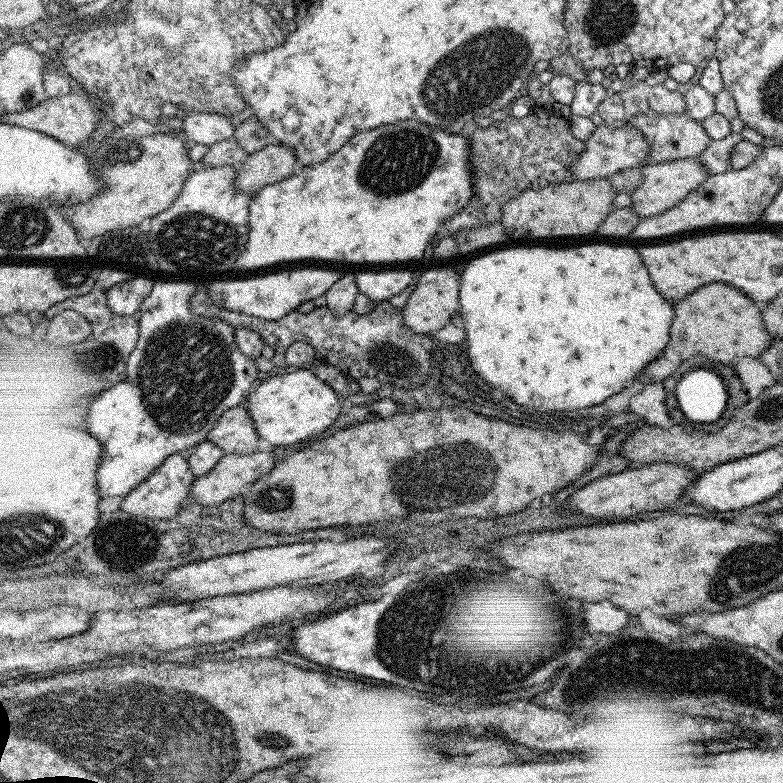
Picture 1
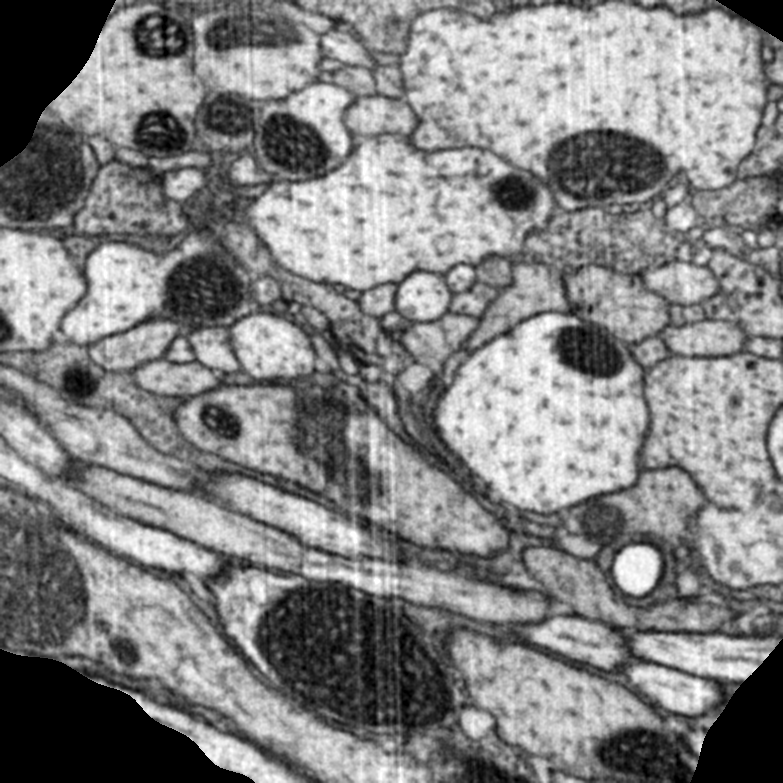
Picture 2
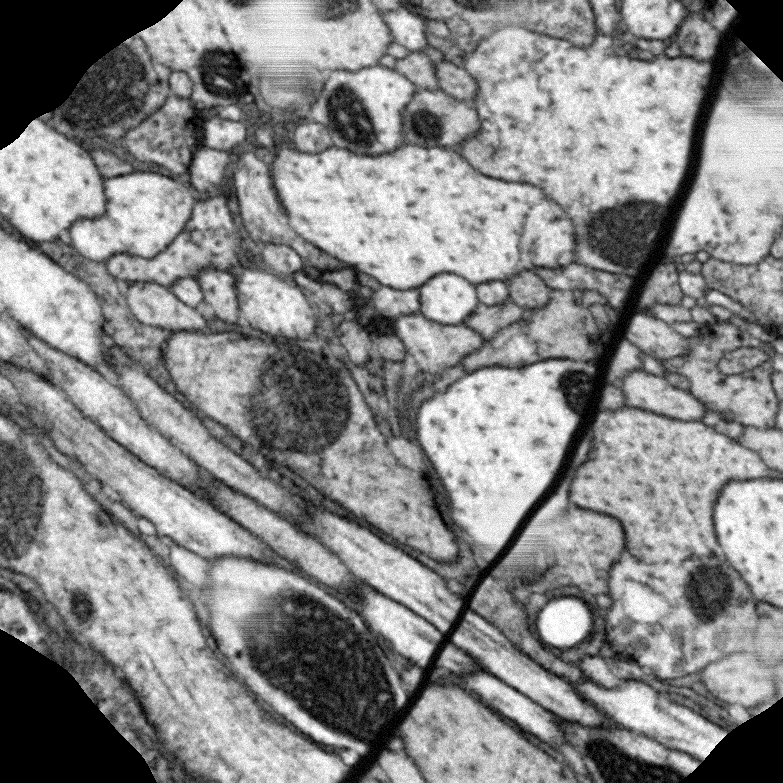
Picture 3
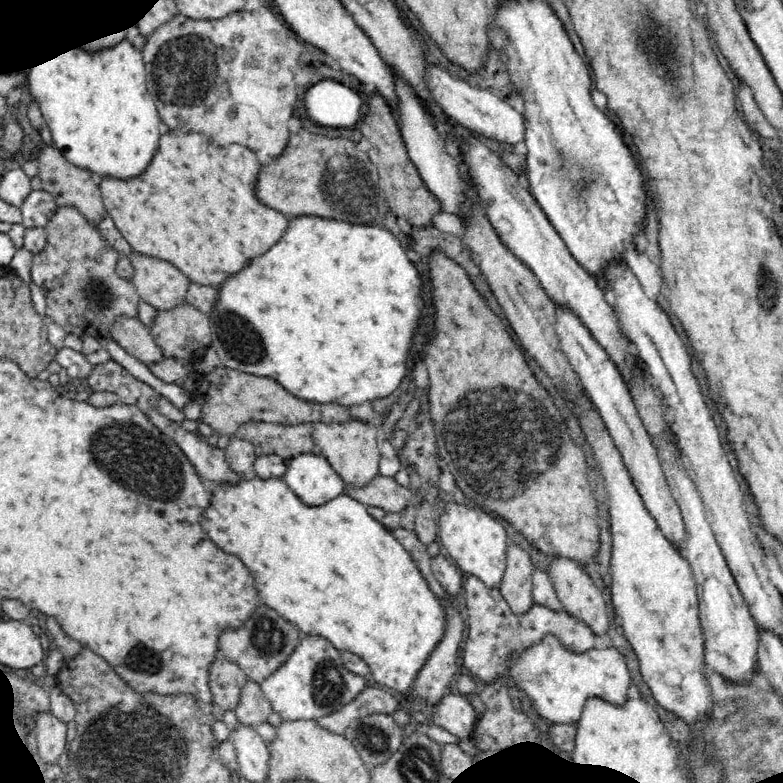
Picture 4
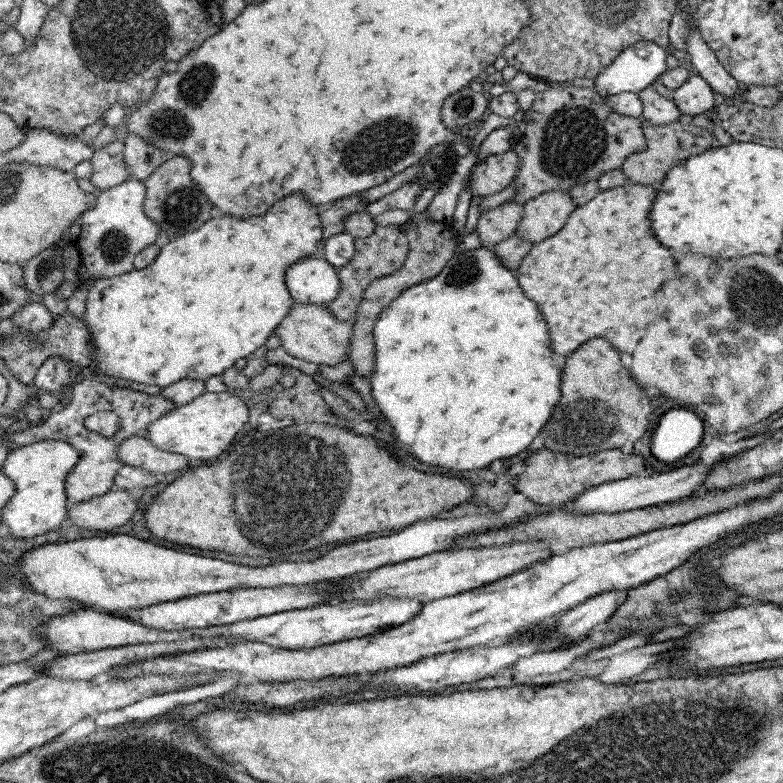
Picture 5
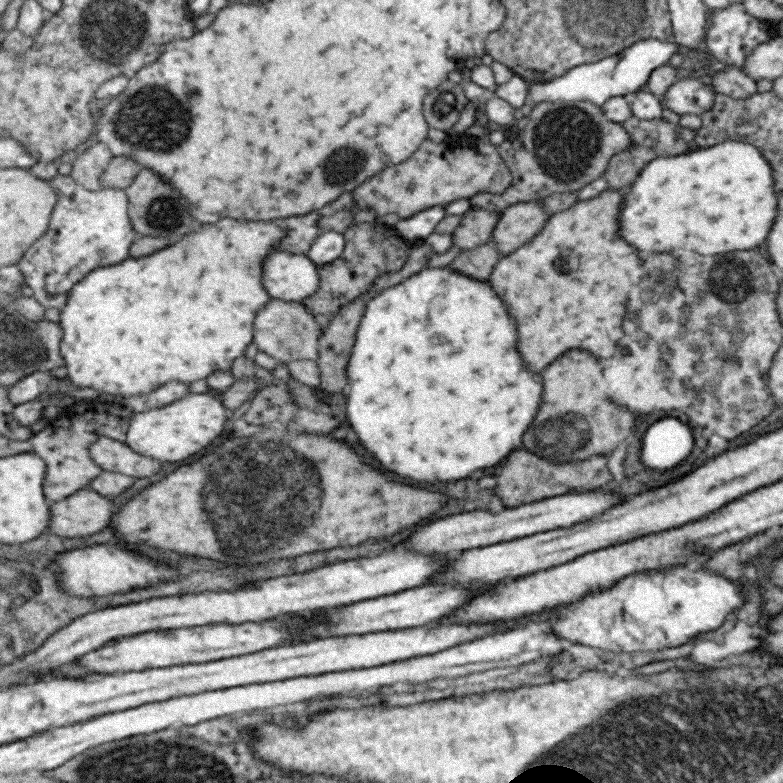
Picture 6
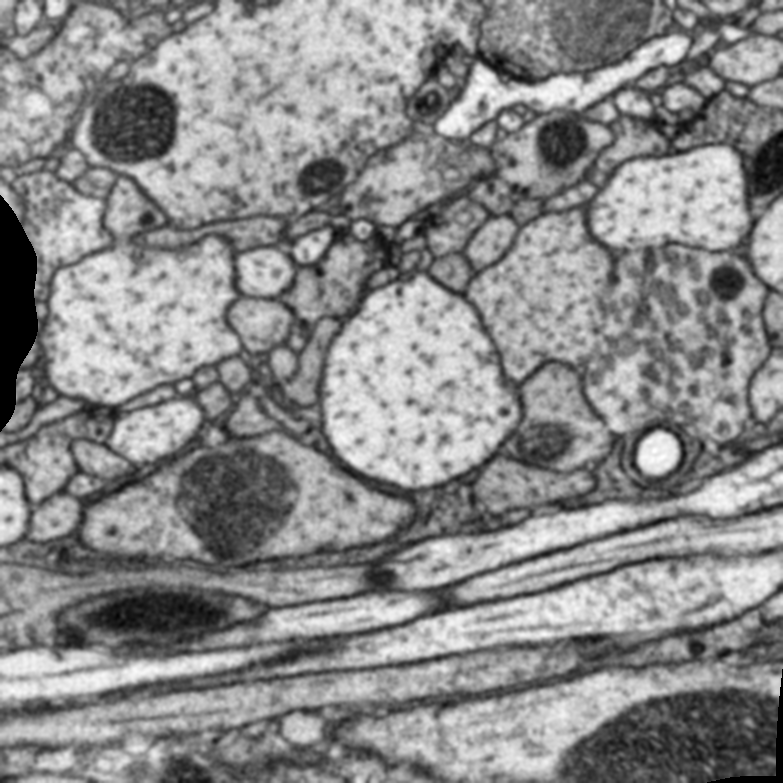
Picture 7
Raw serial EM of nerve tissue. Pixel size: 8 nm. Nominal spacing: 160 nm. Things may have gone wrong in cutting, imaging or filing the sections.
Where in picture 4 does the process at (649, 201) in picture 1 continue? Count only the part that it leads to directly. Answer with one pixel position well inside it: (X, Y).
(156, 281)

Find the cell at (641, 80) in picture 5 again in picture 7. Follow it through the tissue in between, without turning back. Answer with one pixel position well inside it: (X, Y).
(486, 95)

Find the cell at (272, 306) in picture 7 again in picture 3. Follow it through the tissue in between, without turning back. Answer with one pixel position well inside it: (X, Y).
(436, 349)

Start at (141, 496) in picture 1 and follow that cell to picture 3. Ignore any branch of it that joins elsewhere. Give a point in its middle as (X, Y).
(210, 240)

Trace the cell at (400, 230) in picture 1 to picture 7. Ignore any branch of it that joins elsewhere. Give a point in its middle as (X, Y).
(121, 322)

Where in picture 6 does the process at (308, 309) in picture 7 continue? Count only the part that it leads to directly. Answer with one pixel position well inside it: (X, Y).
(372, 249)

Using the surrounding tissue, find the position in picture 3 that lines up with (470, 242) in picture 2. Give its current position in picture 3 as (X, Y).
(521, 275)

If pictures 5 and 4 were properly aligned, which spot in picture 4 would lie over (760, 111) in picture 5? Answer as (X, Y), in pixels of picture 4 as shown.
(10, 130)

